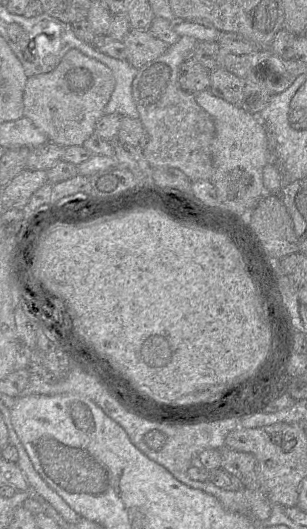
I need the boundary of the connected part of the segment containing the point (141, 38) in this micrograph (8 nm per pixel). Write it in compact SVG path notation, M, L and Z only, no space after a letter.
M130 29L123 43L127 49L126 60L136 69L164 54L169 47L148 30Z

